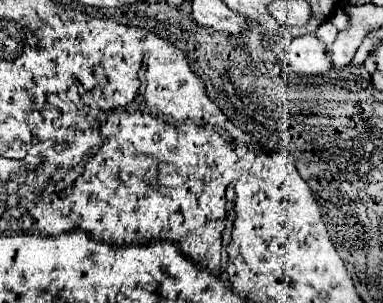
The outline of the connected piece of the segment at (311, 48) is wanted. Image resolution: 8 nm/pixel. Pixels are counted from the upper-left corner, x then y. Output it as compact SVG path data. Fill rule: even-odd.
M303 35L293 39L287 47L287 61L293 71L303 75L321 75L331 69L327 59L327 47L315 35Z

